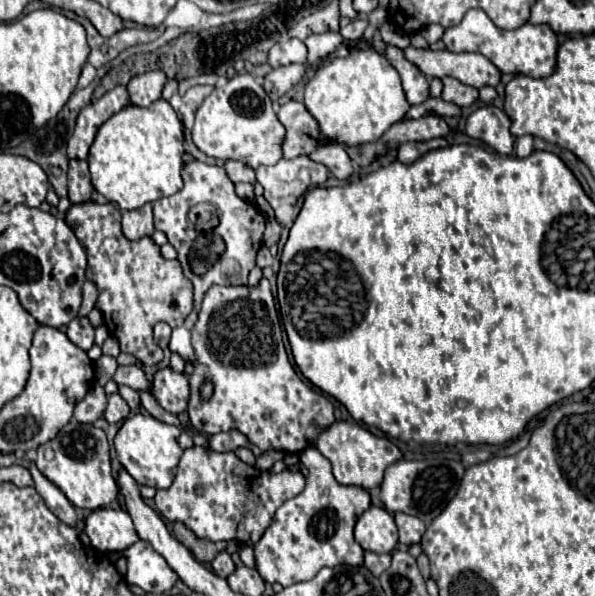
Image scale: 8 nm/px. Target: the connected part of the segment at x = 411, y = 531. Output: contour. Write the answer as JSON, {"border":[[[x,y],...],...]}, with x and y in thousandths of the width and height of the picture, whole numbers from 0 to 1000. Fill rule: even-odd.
{"border":[[[664,861],[664,878],[671,888],[671,911],[694,914],[704,911],[714,894],[714,878],[694,864],[684,861]]]}

